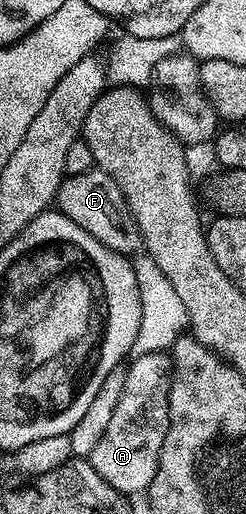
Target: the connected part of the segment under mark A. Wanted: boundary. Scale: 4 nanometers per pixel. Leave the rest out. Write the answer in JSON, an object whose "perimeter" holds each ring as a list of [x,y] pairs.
{"perimeter":[[[148,351],[145,355],[134,358],[126,366],[125,391],[121,391],[121,399],[117,399],[117,407],[113,407],[113,416],[105,435],[101,435],[101,443],[93,447],[90,463],[98,475],[105,479],[119,493],[132,495],[142,494],[153,483],[153,475],[159,466],[161,447],[165,443],[165,435],[169,431],[169,391],[171,390],[171,358],[166,352]]]}

